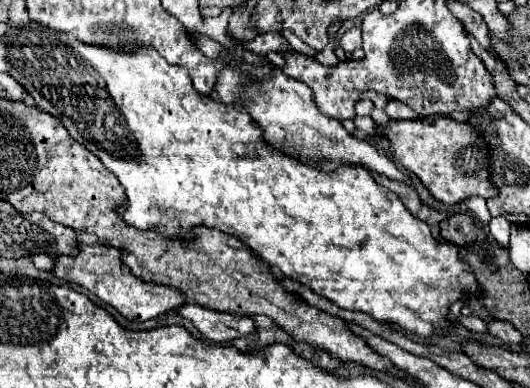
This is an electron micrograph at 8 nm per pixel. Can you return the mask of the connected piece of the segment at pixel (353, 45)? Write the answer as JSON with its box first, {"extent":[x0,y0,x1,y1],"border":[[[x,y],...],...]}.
{"extent":[340,26,362,58],"border":[[[354,26],[354,28],[346,30],[346,32],[342,34],[342,38],[340,38],[340,46],[344,48],[346,58],[350,58],[352,52],[362,46],[362,30],[360,30],[360,26]]]}

